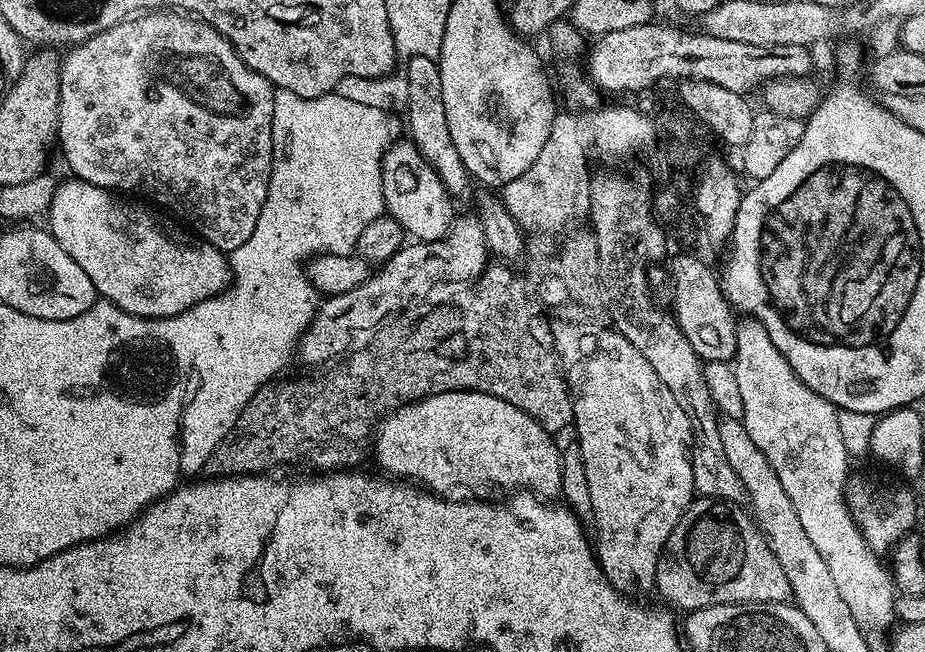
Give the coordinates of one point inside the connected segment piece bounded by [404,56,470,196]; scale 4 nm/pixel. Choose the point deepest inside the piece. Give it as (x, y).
(426, 113)

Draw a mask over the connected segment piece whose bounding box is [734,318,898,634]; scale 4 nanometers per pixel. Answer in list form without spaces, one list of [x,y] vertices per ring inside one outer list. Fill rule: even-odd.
[[[744,318],[737,323],[734,378],[738,378],[738,390],[742,394],[742,423],[746,434],[750,434],[750,442],[754,442],[754,446],[758,446],[762,454],[766,454],[774,474],[778,474],[782,490],[786,490],[787,497],[794,504],[794,510],[798,510],[798,519],[802,522],[802,530],[806,530],[806,538],[810,538],[810,542],[814,542],[817,547],[818,554],[826,558],[826,566],[830,566],[830,574],[838,585],[838,594],[842,594],[846,606],[850,606],[858,626],[865,633],[887,633],[897,619],[898,593],[892,583],[891,571],[867,544],[848,508],[845,489],[850,477],[850,457],[846,446],[842,446],[842,433],[838,430],[838,409],[801,382],[790,362],[786,362],[774,342],[770,342],[770,334],[760,320]]]

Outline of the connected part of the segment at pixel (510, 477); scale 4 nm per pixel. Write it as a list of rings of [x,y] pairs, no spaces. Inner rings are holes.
[[[440,392],[436,396],[426,396],[423,400],[414,400],[411,404],[405,404],[404,407],[389,412],[387,416],[381,419],[374,432],[374,441],[376,440],[376,460],[380,463],[379,471],[392,478],[403,478],[408,482],[419,482],[427,491],[433,494],[452,494],[455,488],[525,488],[528,492],[537,492],[540,496],[561,495],[560,483],[562,482],[561,464],[562,448],[555,444],[553,433],[546,431],[534,418],[530,418],[518,406],[510,406],[502,398],[494,398],[485,392]]]

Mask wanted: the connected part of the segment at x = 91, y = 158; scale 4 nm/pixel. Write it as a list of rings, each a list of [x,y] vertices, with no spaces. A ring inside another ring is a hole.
[[[157,10],[155,12],[145,12],[137,14],[129,19],[122,20],[120,23],[110,26],[110,30],[102,30],[98,34],[94,34],[88,40],[75,45],[71,49],[69,56],[63,57],[60,66],[60,97],[58,98],[58,126],[56,134],[58,137],[58,148],[64,151],[64,160],[68,163],[68,168],[73,177],[78,180],[85,180],[88,184],[93,184],[99,188],[107,188],[115,190],[120,194],[132,194],[128,192],[137,192],[145,201],[156,199],[164,208],[169,208],[174,215],[180,220],[185,220],[190,227],[193,228],[195,235],[206,243],[212,244],[222,253],[230,254],[234,250],[238,250],[238,246],[242,246],[242,242],[246,242],[246,238],[250,238],[250,234],[254,234],[254,226],[258,226],[258,214],[262,214],[262,206],[266,202],[266,194],[270,186],[270,178],[272,177],[272,119],[274,118],[274,98],[276,92],[273,89],[272,83],[266,78],[262,78],[262,74],[258,74],[254,70],[250,70],[250,66],[246,66],[242,62],[240,55],[232,48],[232,43],[226,39],[221,32],[215,32],[209,24],[196,19],[194,16],[189,16],[175,10]]]

